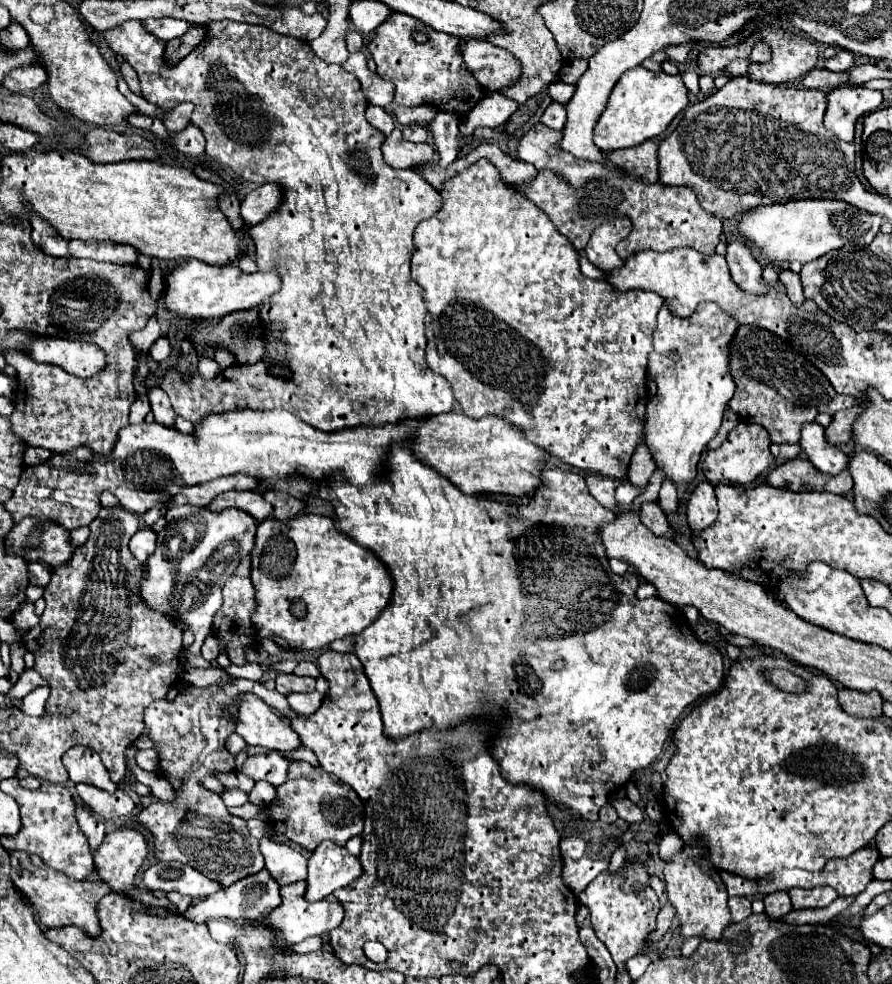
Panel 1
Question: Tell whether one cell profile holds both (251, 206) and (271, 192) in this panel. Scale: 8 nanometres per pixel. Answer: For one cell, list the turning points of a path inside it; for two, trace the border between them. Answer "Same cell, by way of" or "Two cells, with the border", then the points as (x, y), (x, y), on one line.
Same cell, by way of (261, 201)

